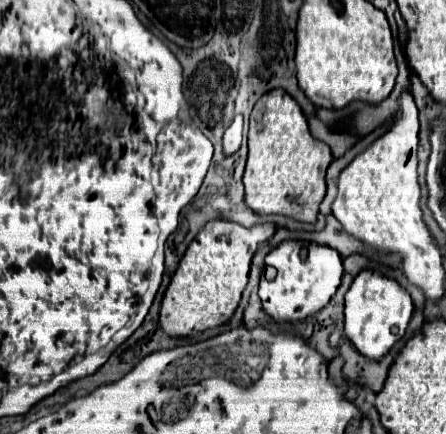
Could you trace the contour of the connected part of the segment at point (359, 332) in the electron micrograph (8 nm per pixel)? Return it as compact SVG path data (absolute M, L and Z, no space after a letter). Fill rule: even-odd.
M363 270L353 280L351 288L345 294L345 326L343 332L351 344L369 360L381 360L391 346L405 334L407 324L413 314L411 296L391 278L381 276L379 272Z

